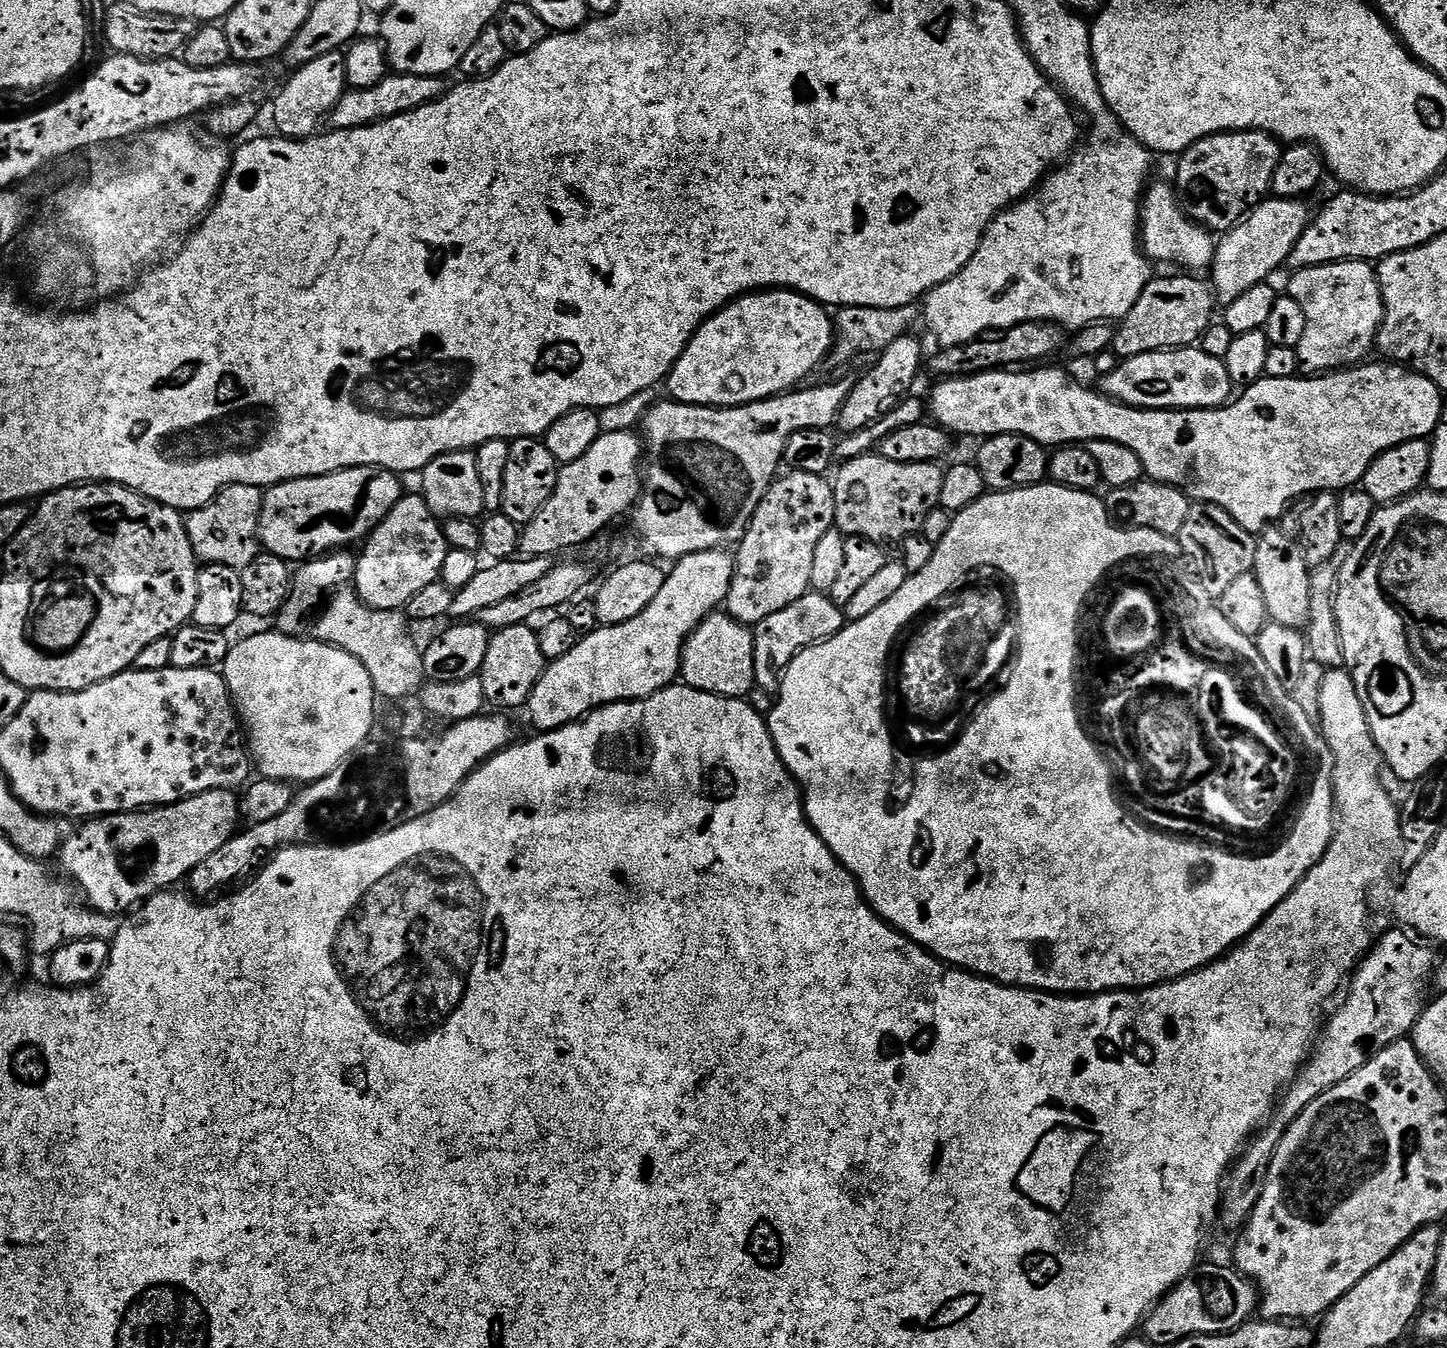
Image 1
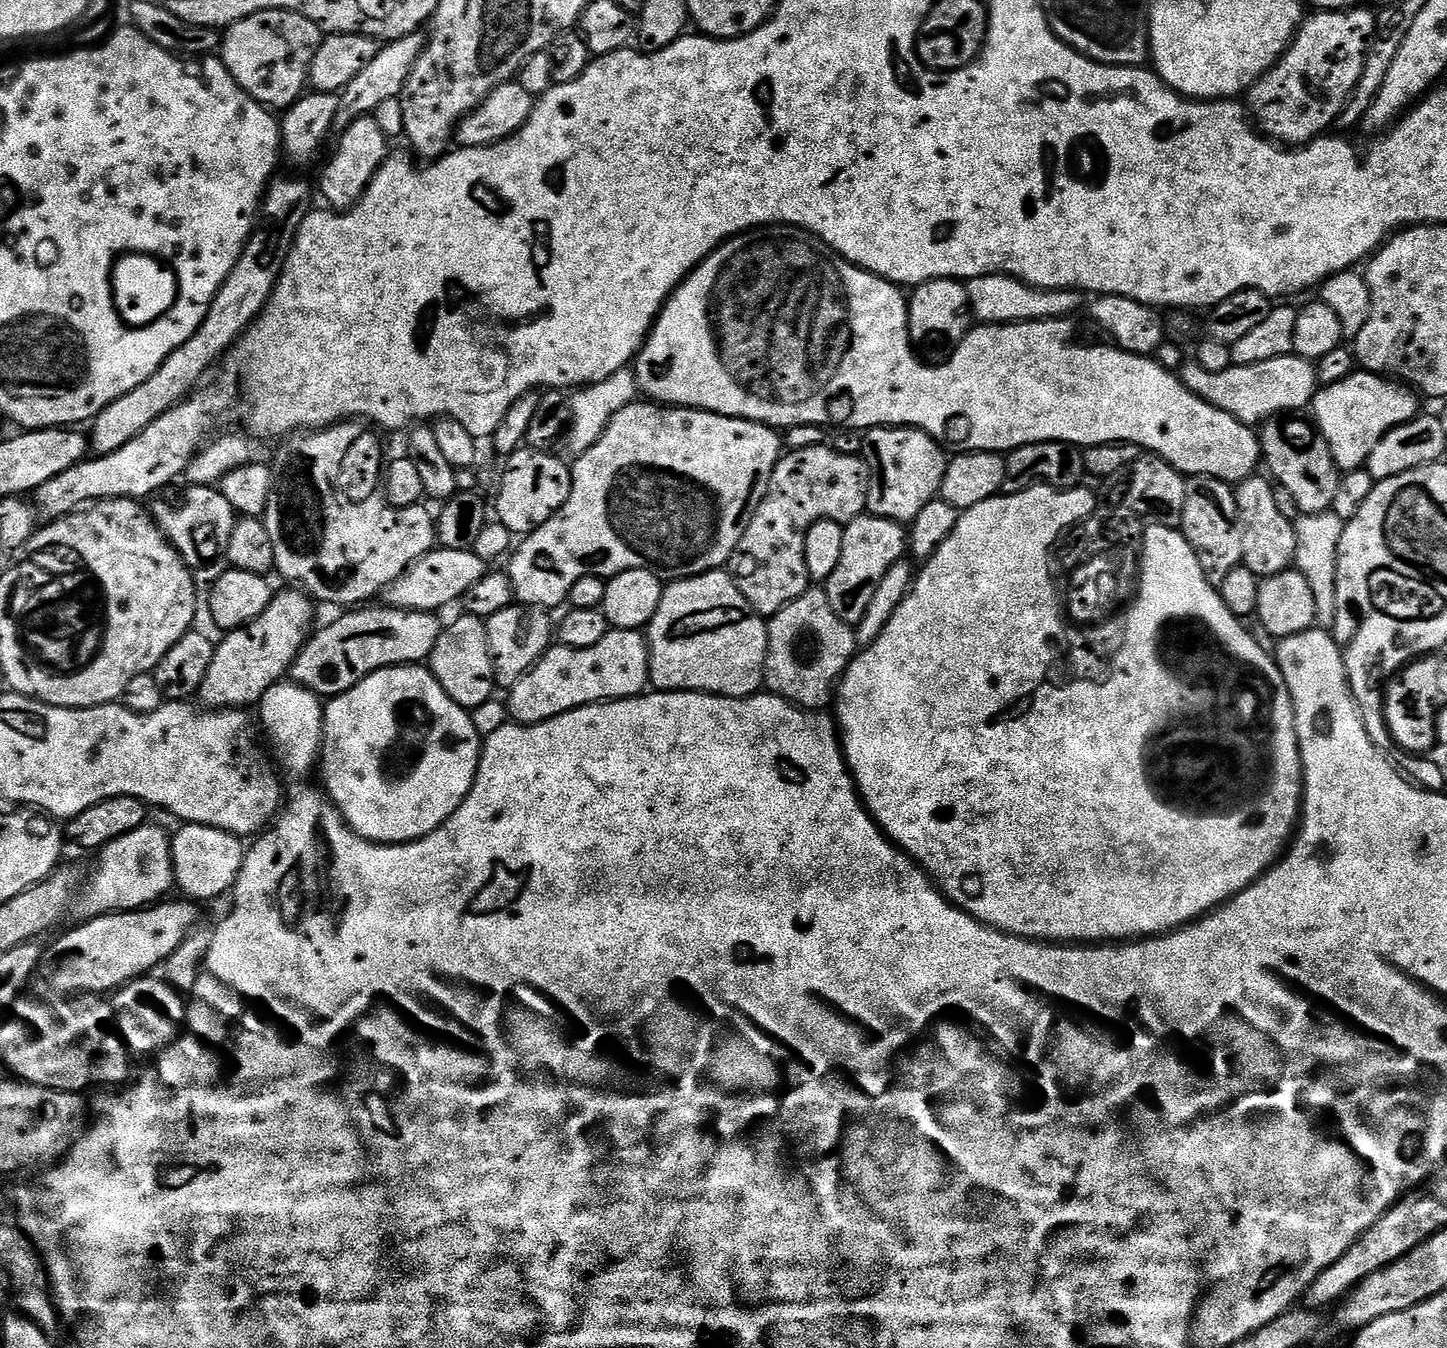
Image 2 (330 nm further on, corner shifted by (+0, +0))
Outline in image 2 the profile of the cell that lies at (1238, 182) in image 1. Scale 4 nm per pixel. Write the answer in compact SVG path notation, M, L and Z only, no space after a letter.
M1357 6L1313 11L1296 29L1288 51L1281 56L1279 62L1269 72L1263 72L1248 89L1246 108L1255 127L1263 135L1284 146L1303 146L1325 135L1331 129L1328 127L1339 121L1342 110L1348 105L1348 97L1362 78L1362 70L1368 57L1368 45L1372 43L1372 35L1375 33L1376 12L1373 9Z

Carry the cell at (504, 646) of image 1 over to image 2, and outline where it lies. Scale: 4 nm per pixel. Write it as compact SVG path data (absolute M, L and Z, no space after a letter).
M513 602L506 610L487 617L488 645L492 655L492 679L504 690L511 690L539 662L554 640L554 620L543 608Z

